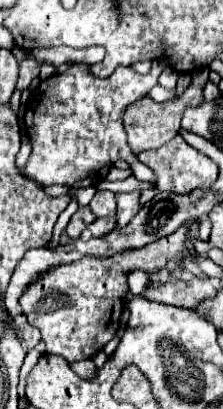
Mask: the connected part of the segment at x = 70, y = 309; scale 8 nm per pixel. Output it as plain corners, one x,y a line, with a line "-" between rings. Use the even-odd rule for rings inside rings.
190,222
182,228
178,228
174,234
160,238
160,242
152,242
140,250
122,250
120,254
112,254
112,258
82,258
80,262
54,266
52,270
48,270
48,274
42,274
40,278
36,278
36,282
32,282
32,286
28,286
24,290
24,294
20,296
20,306
22,306
28,322
40,330
42,340
46,342
46,352
64,356
68,362
92,358
118,330
122,296
128,288
126,272
132,268
140,268
148,274
160,272
160,270
166,270
166,260
174,260
180,268
182,254
188,246
188,240
186,240
188,226
190,226

